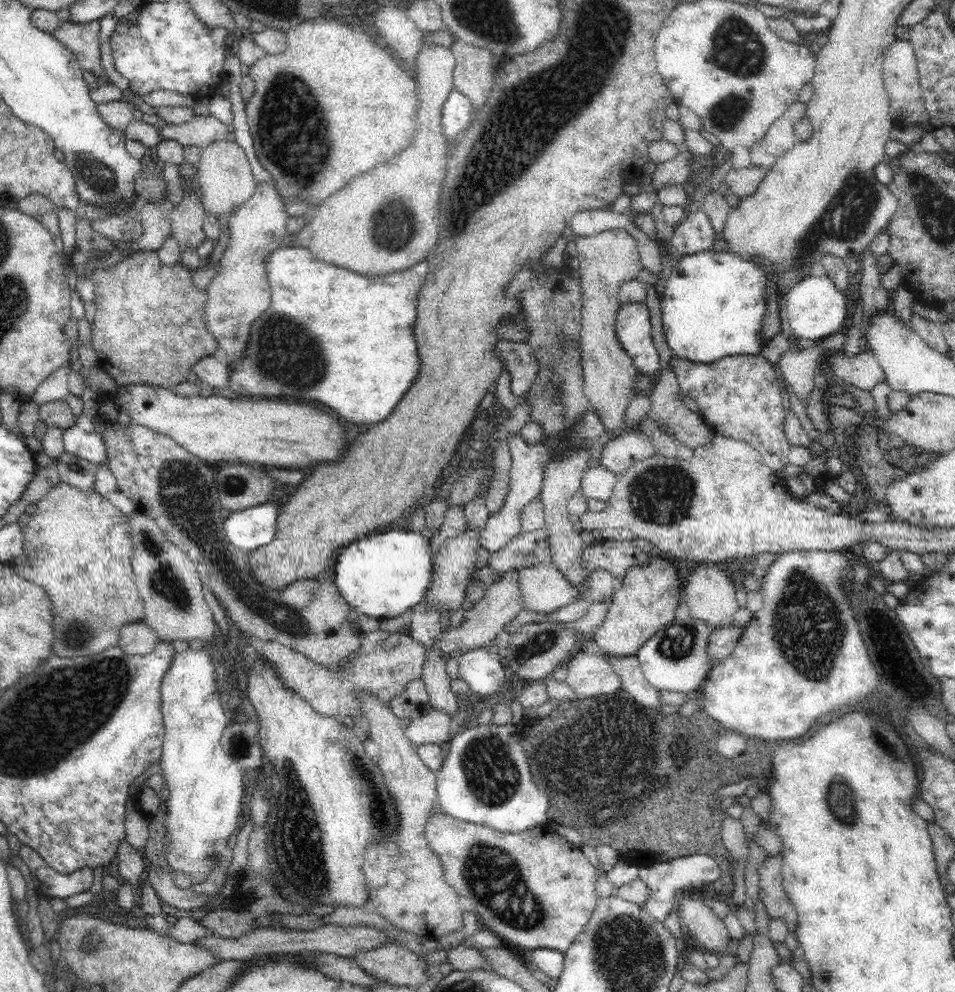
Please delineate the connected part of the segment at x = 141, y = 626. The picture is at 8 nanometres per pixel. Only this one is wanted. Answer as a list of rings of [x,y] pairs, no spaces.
[[[142,619],[121,628],[118,645],[128,655],[144,656],[152,652],[158,642],[156,631]]]

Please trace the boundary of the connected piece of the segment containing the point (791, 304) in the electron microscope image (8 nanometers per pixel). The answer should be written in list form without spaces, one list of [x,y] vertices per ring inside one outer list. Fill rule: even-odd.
[[[810,275],[804,279],[788,292],[786,316],[788,316],[794,337],[820,341],[840,331],[844,326],[846,302],[844,295],[837,291],[827,275],[821,277]]]

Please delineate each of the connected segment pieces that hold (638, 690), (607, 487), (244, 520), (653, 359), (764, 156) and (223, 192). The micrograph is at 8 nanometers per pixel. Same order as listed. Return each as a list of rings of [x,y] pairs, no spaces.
[[[636,655],[628,658],[606,658],[606,660],[620,675],[623,688],[638,704],[648,708],[658,708],[662,705],[660,691],[646,680]]]
[[[599,465],[590,466],[581,479],[580,490],[584,500],[599,500],[607,503],[612,495],[618,476]]]
[[[270,502],[232,513],[224,522],[224,532],[232,547],[246,553],[271,544],[276,538],[280,509]]]
[[[646,304],[621,305],[615,314],[614,334],[639,374],[653,376],[659,372],[659,356],[653,345]]]
[[[795,102],[788,110],[768,129],[764,139],[750,148],[752,166],[769,170],[784,152],[796,146],[794,133],[796,122],[807,117],[807,103]]]
[[[221,141],[201,150],[197,164],[197,183],[199,184],[199,201],[205,214],[228,218],[235,210],[253,195],[257,185],[247,156],[236,143]]]

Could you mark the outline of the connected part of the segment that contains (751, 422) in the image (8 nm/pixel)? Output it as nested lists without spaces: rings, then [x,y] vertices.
[[[736,355],[712,364],[692,364],[687,360],[670,362],[680,390],[701,413],[706,424],[720,436],[742,440],[755,448],[776,475],[788,474],[790,445],[785,435],[785,411],[782,408],[783,383],[778,369],[760,355]]]

